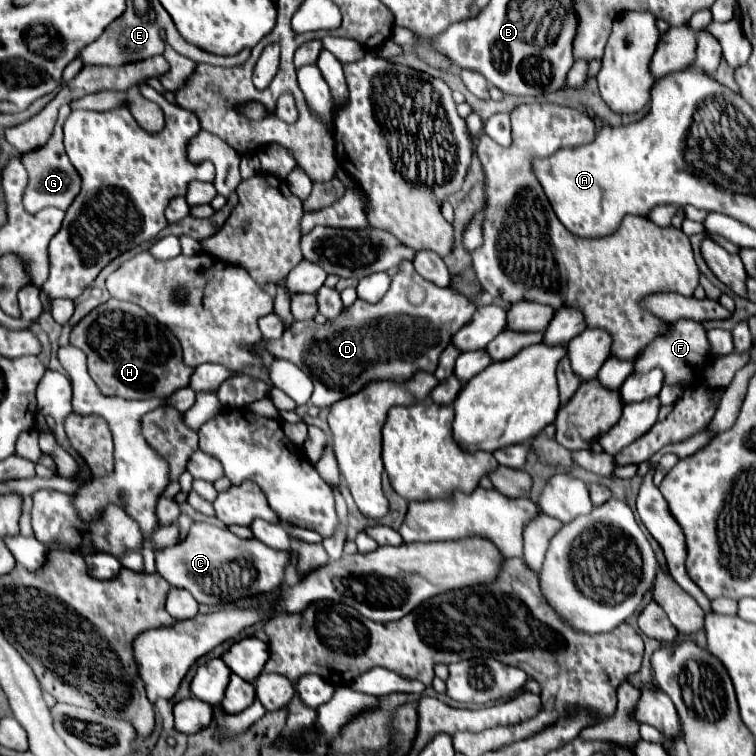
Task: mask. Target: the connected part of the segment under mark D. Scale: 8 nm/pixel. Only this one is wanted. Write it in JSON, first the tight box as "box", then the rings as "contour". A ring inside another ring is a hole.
{"box":[267,261,475,407],"contour":[[[401,261],[401,269],[393,275],[391,287],[379,303],[371,305],[357,299],[351,307],[345,307],[337,319],[327,321],[325,325],[317,325],[315,321],[295,321],[281,339],[267,343],[267,349],[301,367],[315,385],[311,403],[317,407],[329,407],[335,401],[357,393],[375,379],[403,383],[419,369],[433,373],[441,351],[451,343],[453,333],[469,323],[475,309],[475,303],[463,293],[451,287],[441,289],[431,281],[425,281],[413,269],[411,261]],[[413,283],[423,287],[425,297],[421,303],[409,299]],[[277,345],[291,347],[283,347],[279,355],[275,349]]]}

